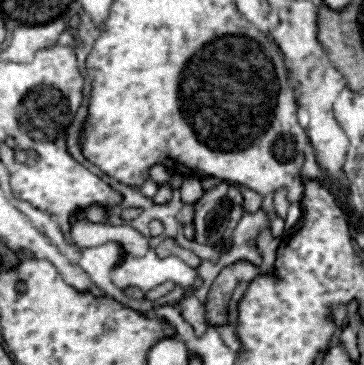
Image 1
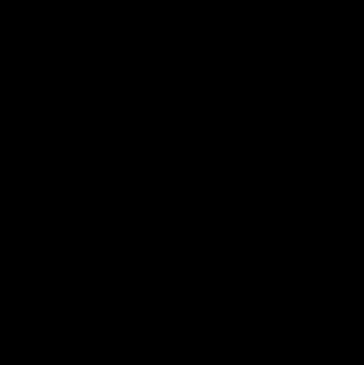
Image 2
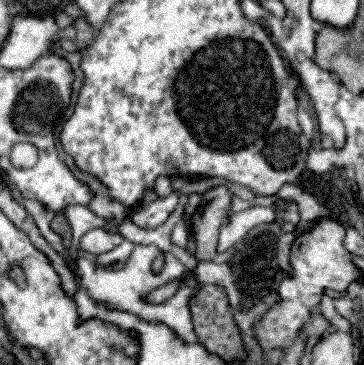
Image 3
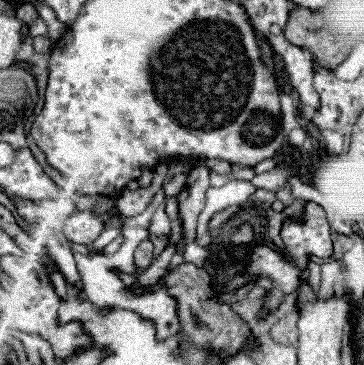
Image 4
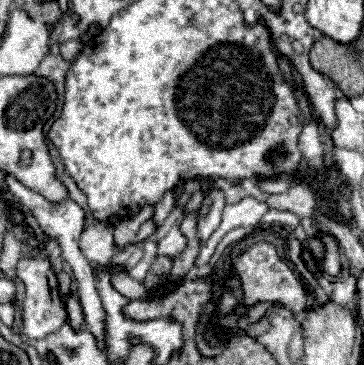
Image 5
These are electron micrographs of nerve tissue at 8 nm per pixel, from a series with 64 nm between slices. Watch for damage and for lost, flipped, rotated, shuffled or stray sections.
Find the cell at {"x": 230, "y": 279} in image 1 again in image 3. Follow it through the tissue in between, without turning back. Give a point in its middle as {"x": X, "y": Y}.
{"x": 214, "y": 320}

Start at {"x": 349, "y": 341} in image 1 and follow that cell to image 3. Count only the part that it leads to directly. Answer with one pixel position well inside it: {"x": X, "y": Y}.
{"x": 327, "y": 306}

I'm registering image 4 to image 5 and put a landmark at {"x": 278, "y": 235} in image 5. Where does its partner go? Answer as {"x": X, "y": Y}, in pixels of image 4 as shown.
{"x": 262, "y": 212}

